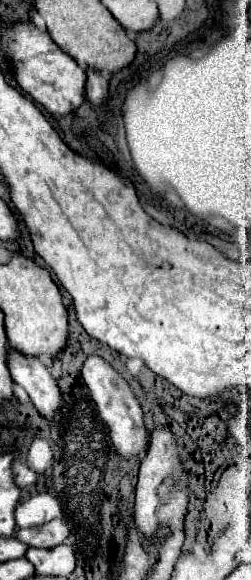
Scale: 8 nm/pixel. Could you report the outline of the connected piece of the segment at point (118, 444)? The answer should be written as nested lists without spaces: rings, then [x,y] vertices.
[[[89,356],[83,364],[81,376],[85,386],[89,388],[89,396],[97,408],[99,418],[109,430],[109,438],[115,452],[125,460],[145,456],[145,452],[149,450],[149,430],[143,424],[143,408],[129,382],[101,356]]]

